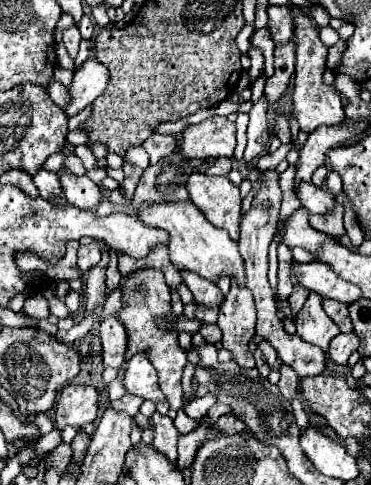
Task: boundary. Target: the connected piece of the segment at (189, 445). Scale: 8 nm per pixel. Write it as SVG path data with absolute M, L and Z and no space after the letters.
M201 420L193 432L179 436L179 458L177 458L179 468L189 468L191 458L195 458L195 446L199 446L199 442L203 442L203 438L211 438L211 434L215 434L215 428L205 426L203 422L205 420Z

